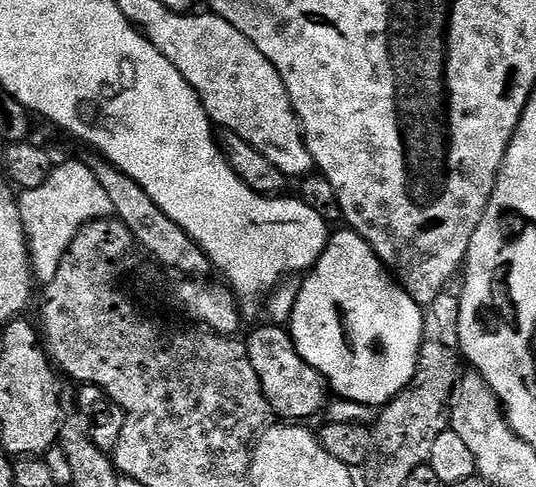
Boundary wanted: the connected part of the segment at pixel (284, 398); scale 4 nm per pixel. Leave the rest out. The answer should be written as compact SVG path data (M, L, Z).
M266 323L246 338L249 363L261 379L265 399L271 404L272 414L287 423L307 423L310 417L324 412L329 401L329 386L316 369L309 367L295 346L295 340L282 325Z

